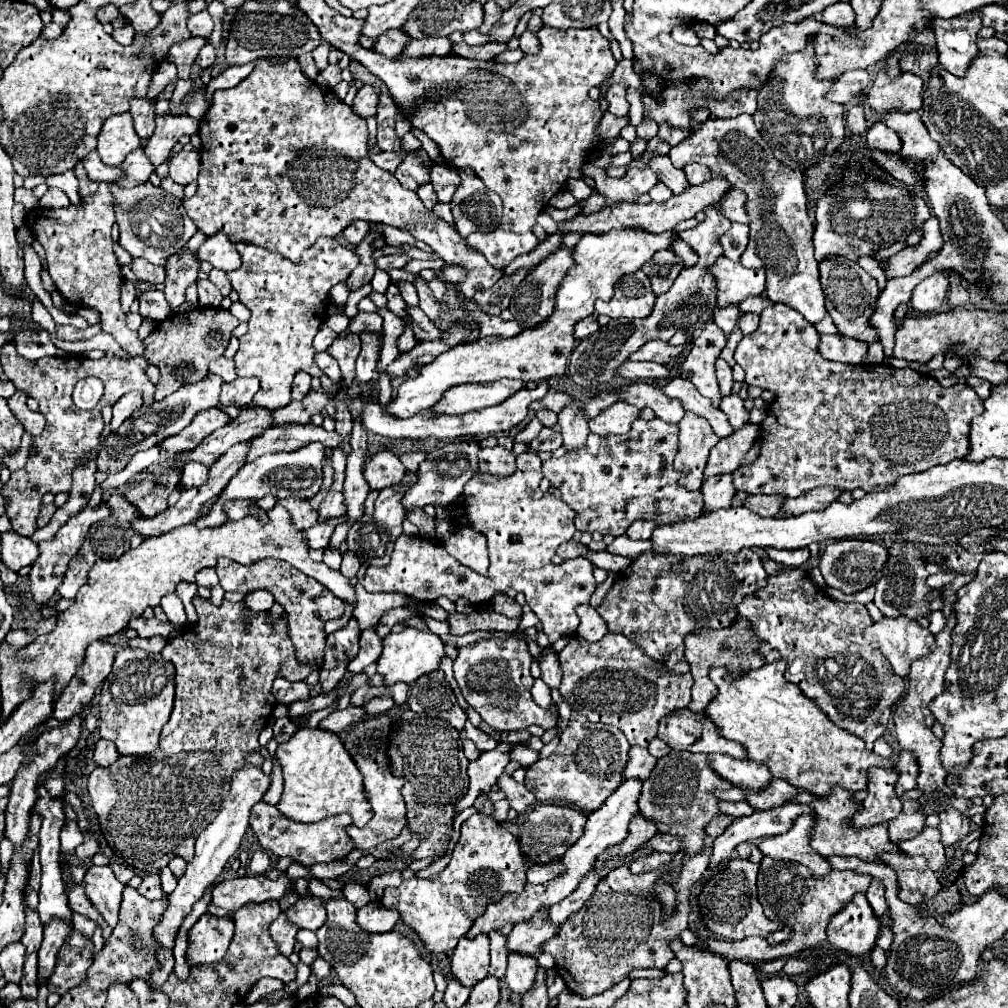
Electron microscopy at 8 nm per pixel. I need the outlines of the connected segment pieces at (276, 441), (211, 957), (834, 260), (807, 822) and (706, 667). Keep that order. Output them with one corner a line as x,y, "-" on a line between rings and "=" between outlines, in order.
282,425
282,427
268,427
262,435
250,439
248,457
246,461
254,461
266,453
280,453
280,451
294,451
302,449
312,441
320,441
324,447
334,449
342,441
350,443
350,435
340,435
336,431
328,433
324,427
316,425
=
204,913
194,927
188,931
188,949
186,961
190,965
206,965
220,961
234,935
234,921
232,917
216,917
=
836,255
836,257
826,257
818,263
820,267
820,281
822,281
822,291
826,297
826,309
828,315
834,319
834,325
838,327
840,335
844,337
852,337
852,339
862,339
868,345
878,341
878,335
874,335
874,331
870,331
870,315
874,313
876,301
878,301
878,287
876,287
876,279
872,275
868,275
864,269
860,269
860,265
856,265
854,261
=
800,815
798,823
794,823
790,831
764,839
758,849
772,859
802,863
814,873
816,879
820,879
832,871
832,865
810,845
810,833
814,831
814,825
816,821
812,815
=
738,619
736,623
732,623
726,629
718,629
718,631
704,631
702,635
688,635
686,637
686,659
690,663
690,673
694,677
694,687
692,687
692,701
688,703
688,709
700,715
706,715
706,703
710,703
716,697
716,685
712,683
710,675
710,667
726,667
730,671
728,677
732,677
732,681
736,677
746,675
752,669
758,669
766,663
766,657
758,651
760,647
760,639
758,633
754,631
754,627
746,621
746,619

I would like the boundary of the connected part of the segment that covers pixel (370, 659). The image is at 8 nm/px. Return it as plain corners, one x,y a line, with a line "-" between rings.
366,629
360,635
360,653
352,659
352,663
347,666
346,673
341,681
346,680
352,673
360,673
364,669
362,663
374,663
382,651
382,639
376,635
374,629

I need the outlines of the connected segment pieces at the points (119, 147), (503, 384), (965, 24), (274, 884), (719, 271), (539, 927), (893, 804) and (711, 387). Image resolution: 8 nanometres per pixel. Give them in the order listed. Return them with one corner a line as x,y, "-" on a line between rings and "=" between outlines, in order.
130,111
120,115
110,115
104,121
96,147
104,163
120,165
126,159
126,155
136,151
138,147
142,147
142,139
134,129
134,119
=
500,379
492,383
480,383
480,385
458,385
446,391
442,397
442,403
436,403
432,407
434,413
466,413
474,409
484,409
490,405
498,405
516,391
522,389
522,381
518,379
=
952,17
934,19
936,47
940,53
940,65
956,77
964,77
970,63
978,55
976,37
982,29
980,17
=
264,875
236,877
236,879
230,879
230,881
216,883
212,887
210,905
222,907
226,911
236,911
250,901
256,901
256,903
262,903
262,901
268,901
268,899
278,901
288,889
290,889
290,881
288,881
286,875
282,875
276,881
272,881
=
724,255
714,265
718,279
718,307
738,305
746,297
760,295
766,289
764,269
748,269
740,261
730,261
=
542,911
538,919
516,923
508,935
506,949
510,953
532,955
532,957
542,953
542,943
546,943
554,933
558,933
558,925
546,923
546,915
548,911
=
868,769
867,797
862,802
861,809
846,825
856,829
872,827
878,823
888,823
902,811
902,803
894,793
894,783
898,779
896,769
=
708,323
702,331
702,335
692,343
692,349
682,363
682,377
692,381
696,389
712,401
714,407
720,405
720,389
714,375
714,359
720,355
722,347
726,343
726,335
714,327
714,323

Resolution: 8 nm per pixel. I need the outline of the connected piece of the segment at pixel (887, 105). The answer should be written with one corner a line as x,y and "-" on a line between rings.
880,71
866,101
878,115
888,111
918,111
922,107
922,85
922,79
908,71
898,79
886,79
886,73

